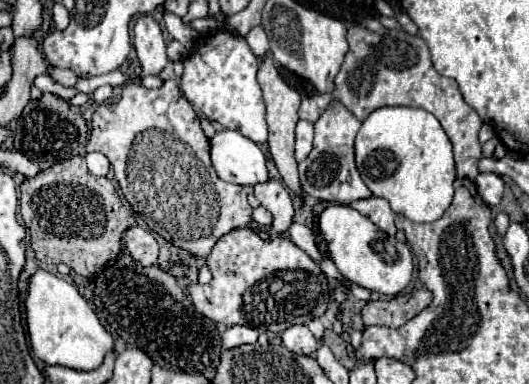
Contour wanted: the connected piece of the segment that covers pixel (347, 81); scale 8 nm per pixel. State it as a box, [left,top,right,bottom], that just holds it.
[299,25,483,181]

